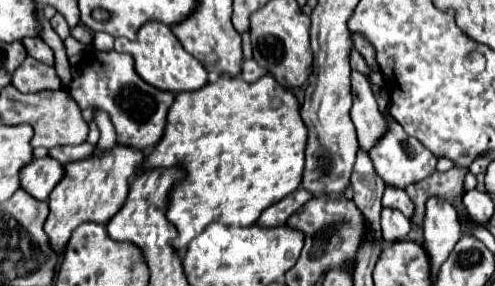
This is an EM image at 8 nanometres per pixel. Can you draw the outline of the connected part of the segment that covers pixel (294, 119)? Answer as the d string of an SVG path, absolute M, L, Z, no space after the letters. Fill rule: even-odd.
M263 75L263 79L257 79L255 83L247 83L239 77L219 77L219 79L213 79L209 81L207 85L203 85L201 89L197 91L183 91L175 97L169 113L167 113L167 125L165 125L165 133L161 137L161 141L149 151L149 155L145 157L145 167L151 169L151 167L171 167L171 165L183 165L185 171L187 171L187 179L181 181L173 193L171 193L171 203L169 203L169 209L167 209L167 219L171 223L175 223L177 231L179 231L179 237L173 241L173 245L181 251L189 245L191 239L195 239L209 223L213 221L221 221L223 225L237 225L237 227L249 227L253 225L259 215L273 203L281 201L283 197L287 197L289 193L293 193L299 185L301 185L301 177L303 177L303 161L305 161L305 145L307 145L307 127L303 125L301 117L299 117L299 103L297 103L297 97L293 95L293 91L281 87L273 75Z

